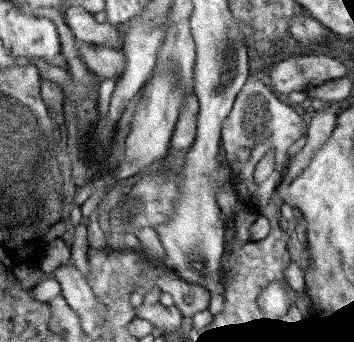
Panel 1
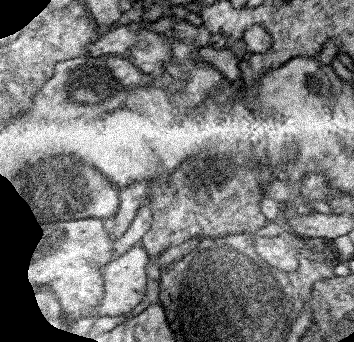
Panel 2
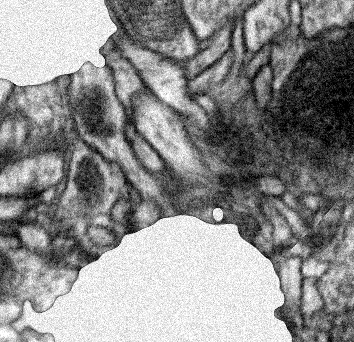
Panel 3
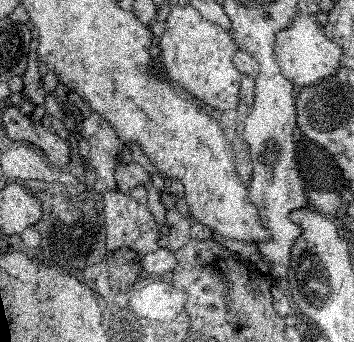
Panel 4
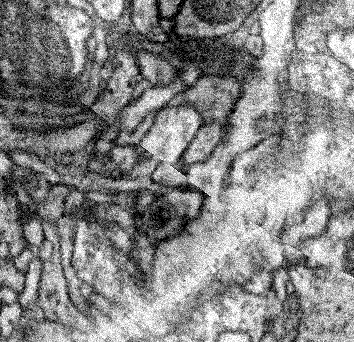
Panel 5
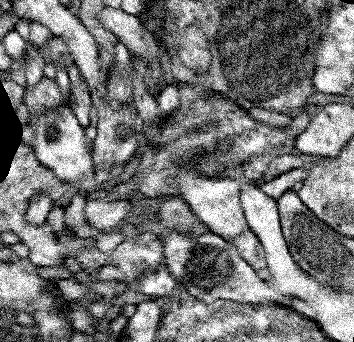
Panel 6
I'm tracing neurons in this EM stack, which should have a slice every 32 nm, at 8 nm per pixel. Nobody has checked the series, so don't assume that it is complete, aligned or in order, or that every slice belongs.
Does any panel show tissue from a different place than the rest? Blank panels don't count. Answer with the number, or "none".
4

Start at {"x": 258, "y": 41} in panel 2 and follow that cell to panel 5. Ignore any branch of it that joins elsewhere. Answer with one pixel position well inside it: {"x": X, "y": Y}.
{"x": 261, "y": 281}

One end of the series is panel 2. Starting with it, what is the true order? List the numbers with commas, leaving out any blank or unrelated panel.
2, 6, 3, 1, 5

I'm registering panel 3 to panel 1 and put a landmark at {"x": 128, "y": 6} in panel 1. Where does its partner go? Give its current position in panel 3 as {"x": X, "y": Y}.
{"x": 170, "y": 47}

